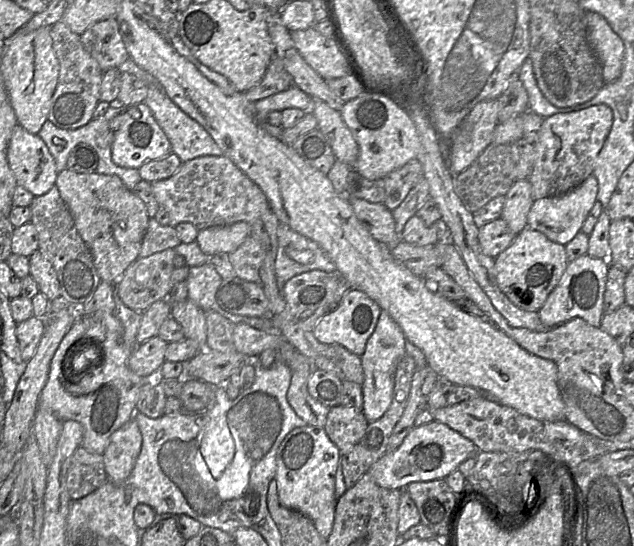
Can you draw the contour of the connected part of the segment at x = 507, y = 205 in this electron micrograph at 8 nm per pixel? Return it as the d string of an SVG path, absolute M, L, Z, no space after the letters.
M528 179L516 181L504 196L504 204L500 219L504 220L515 234L527 226L527 215L534 200Z

